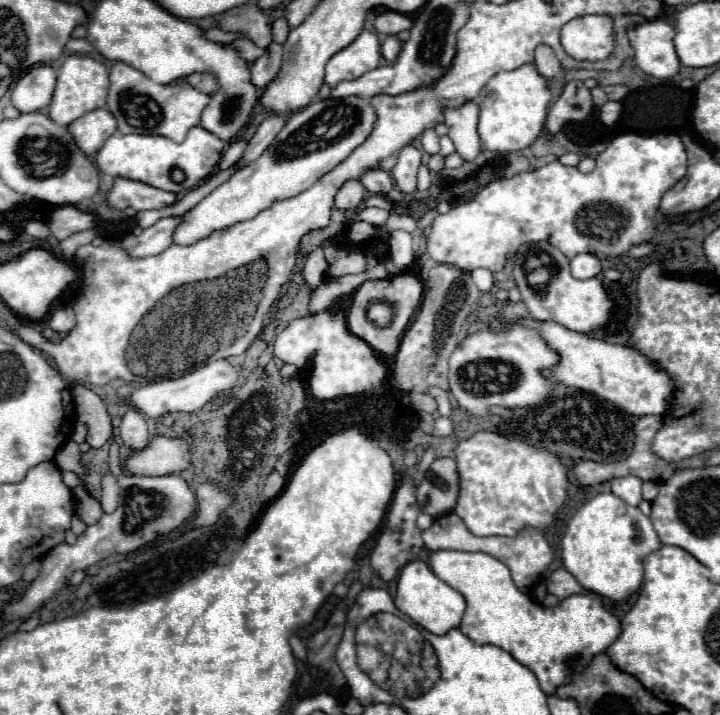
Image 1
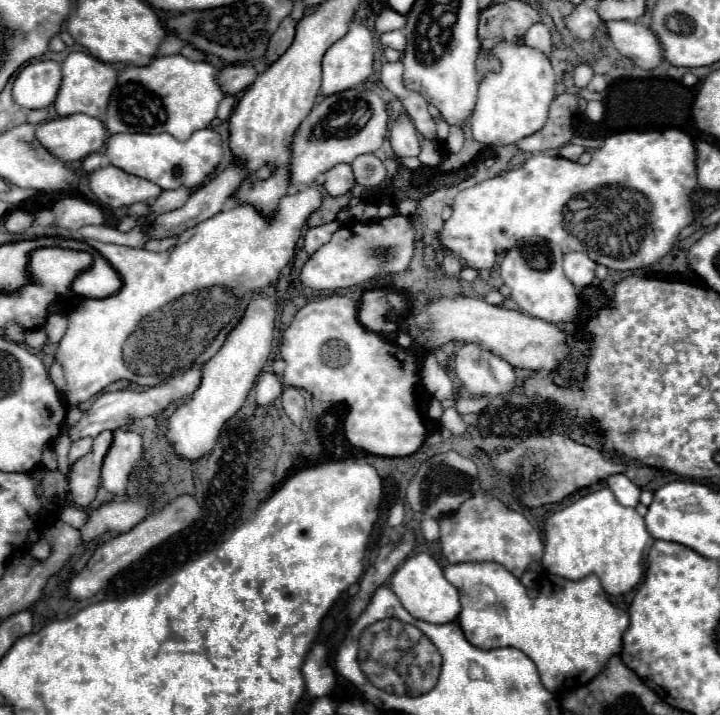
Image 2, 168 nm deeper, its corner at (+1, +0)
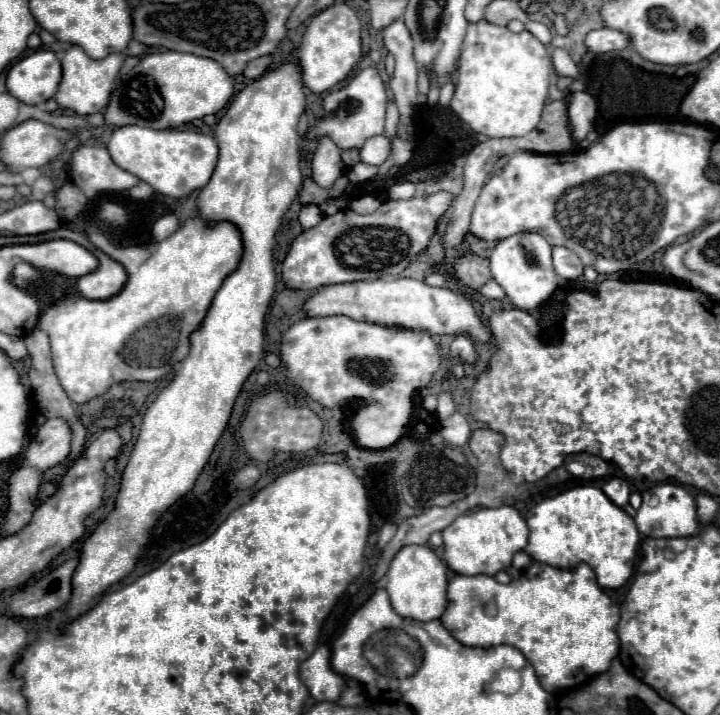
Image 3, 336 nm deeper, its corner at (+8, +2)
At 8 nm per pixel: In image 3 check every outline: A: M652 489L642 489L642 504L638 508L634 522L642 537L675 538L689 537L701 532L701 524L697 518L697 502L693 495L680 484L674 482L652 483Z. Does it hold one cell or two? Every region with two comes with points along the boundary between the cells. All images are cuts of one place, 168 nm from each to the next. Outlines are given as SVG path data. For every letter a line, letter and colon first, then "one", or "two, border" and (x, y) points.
A: one

